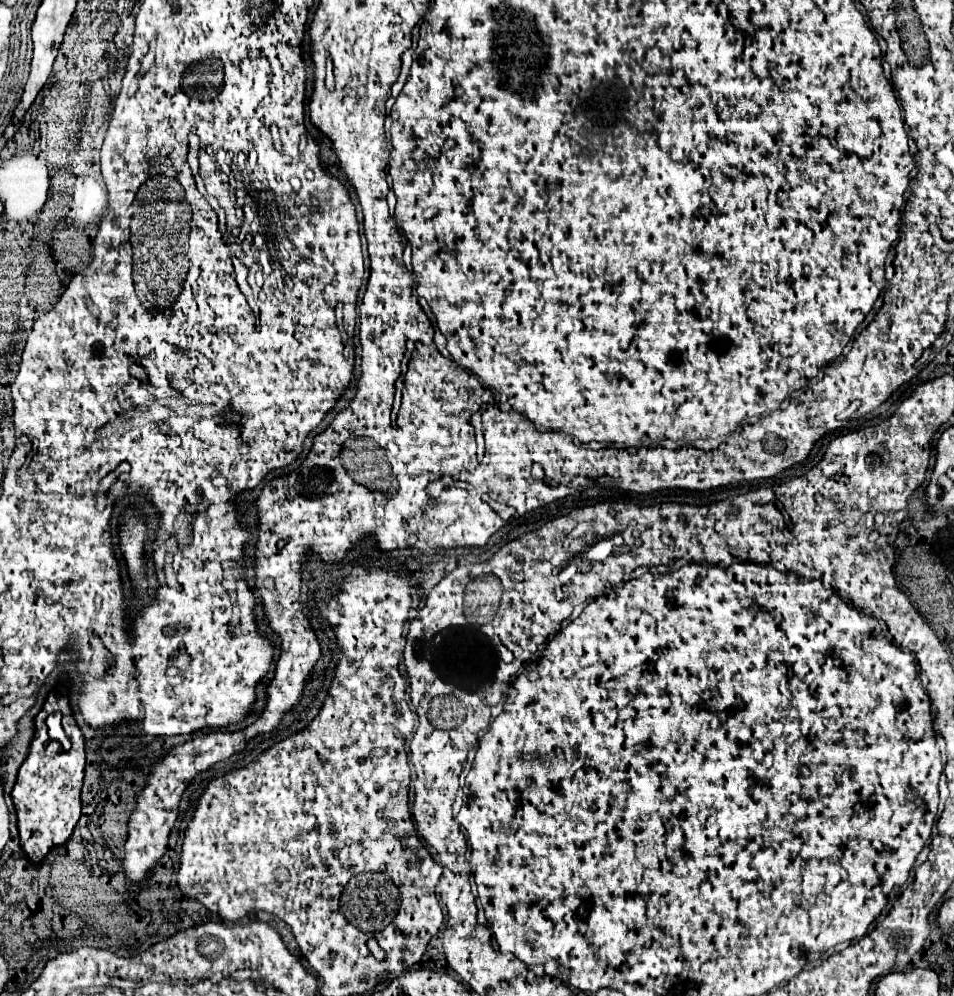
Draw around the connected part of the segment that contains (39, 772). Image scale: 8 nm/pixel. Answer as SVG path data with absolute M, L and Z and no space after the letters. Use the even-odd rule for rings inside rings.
M61 684L57 690L53 690L41 708L41 712L35 718L35 736L29 746L27 758L23 760L17 782L13 786L11 798L17 810L19 820L19 834L21 834L21 846L31 858L31 862L41 862L49 848L61 846L69 840L73 826L77 824L81 816L81 786L83 786L83 768L85 768L85 738L73 718L73 710L69 706L69 688ZM61 712L63 714L63 730L67 738L71 740L69 750L61 750L57 742L43 742L41 738L41 724L37 720L45 720L49 714Z

